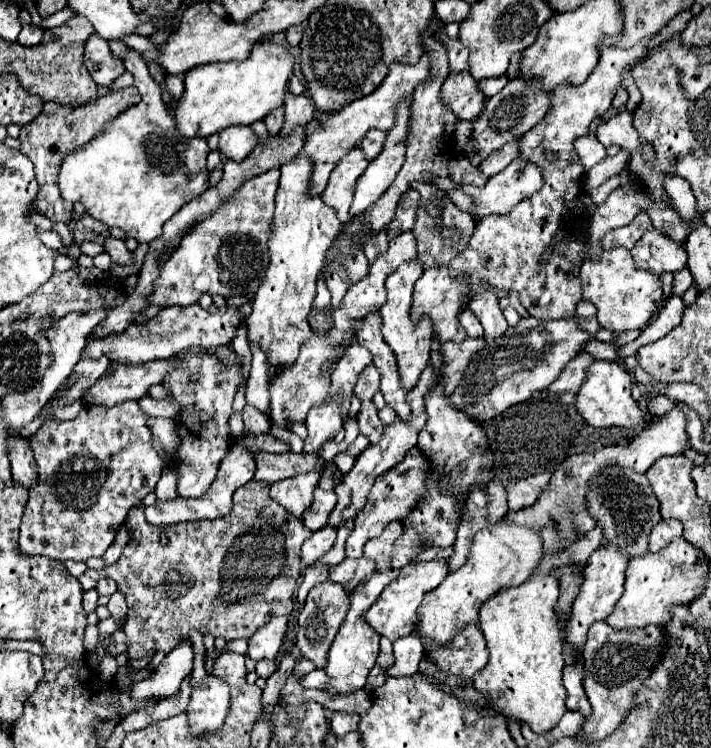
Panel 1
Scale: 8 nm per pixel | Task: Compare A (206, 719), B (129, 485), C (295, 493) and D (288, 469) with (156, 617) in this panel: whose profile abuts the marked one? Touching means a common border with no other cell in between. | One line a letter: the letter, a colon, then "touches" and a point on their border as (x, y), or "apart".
A: touches (192, 630)
B: touches (128, 512)
C: touches (282, 506)
D: touches (261, 481)

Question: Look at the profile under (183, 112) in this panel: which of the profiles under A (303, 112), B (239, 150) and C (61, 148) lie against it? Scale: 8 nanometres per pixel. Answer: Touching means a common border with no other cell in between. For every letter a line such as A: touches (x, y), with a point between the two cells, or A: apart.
A: touches (283, 98)
B: touches (235, 125)
C: apart

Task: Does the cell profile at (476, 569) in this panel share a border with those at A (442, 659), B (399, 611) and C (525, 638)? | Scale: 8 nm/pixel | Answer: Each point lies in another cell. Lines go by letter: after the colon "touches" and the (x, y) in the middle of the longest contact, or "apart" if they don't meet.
A: touches (454, 636)
B: touches (422, 600)
C: touches (497, 593)

